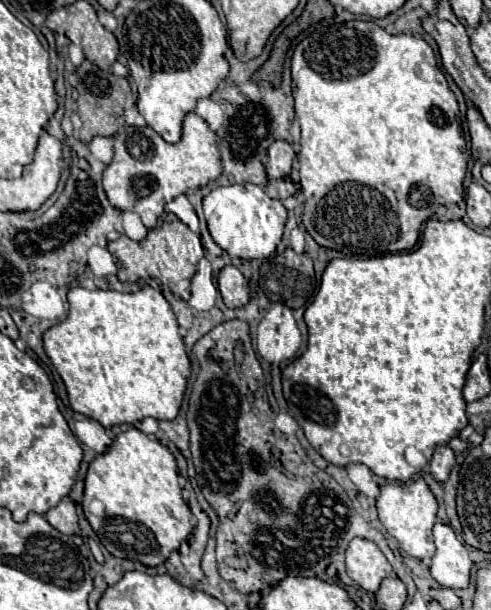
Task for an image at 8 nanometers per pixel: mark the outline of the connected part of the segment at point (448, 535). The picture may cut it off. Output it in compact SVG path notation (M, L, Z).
M448 524L434 526L434 544L436 554L432 558L430 572L446 588L468 588L470 570L474 562L468 556L466 546L456 538L454 530Z

